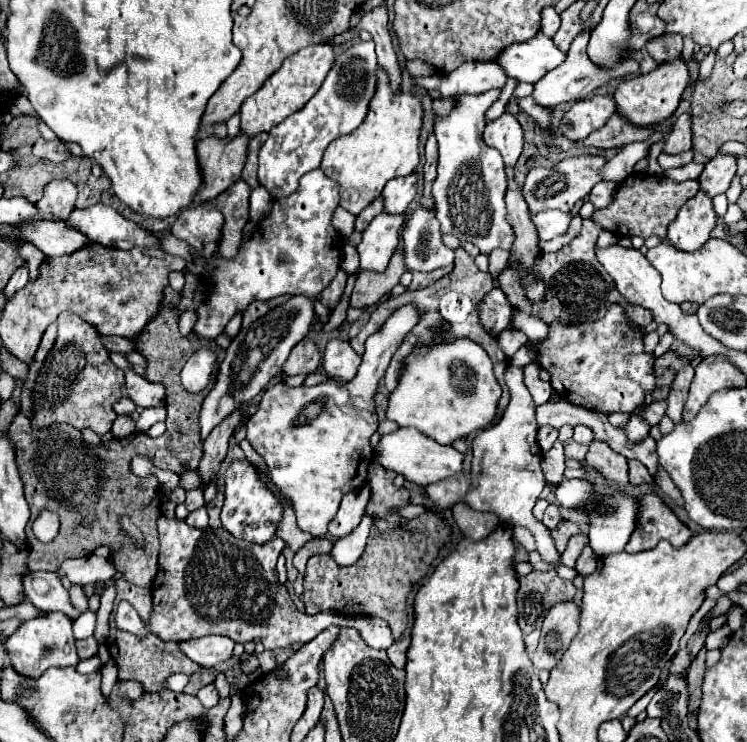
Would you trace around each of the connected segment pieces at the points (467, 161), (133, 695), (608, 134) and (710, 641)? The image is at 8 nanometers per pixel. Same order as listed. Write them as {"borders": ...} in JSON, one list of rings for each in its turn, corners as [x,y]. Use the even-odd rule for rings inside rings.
{"borders":[[[[491,89],[477,95],[457,95],[453,97],[455,107],[449,115],[435,115],[433,133],[439,145],[437,177],[433,181],[433,199],[437,209],[437,219],[441,223],[441,233],[455,235],[461,243],[471,241],[481,249],[481,253],[491,253],[493,249],[509,251],[515,241],[513,227],[505,221],[505,163],[499,151],[491,149],[483,141],[485,113],[497,101],[499,91]]],[[[119,681],[119,683],[121,683],[119,691],[121,695],[125,695],[125,699],[137,701],[143,695],[143,685],[139,681]]],[[[611,115],[605,125],[599,131],[593,131],[587,139],[577,141],[583,147],[597,147],[597,149],[615,149],[615,147],[623,147],[629,145],[633,141],[643,141],[647,139],[655,129],[647,129],[647,131],[639,131],[639,127],[631,127],[631,123],[627,123],[623,117],[619,115]]],[[[725,625],[723,629],[717,629],[717,631],[711,631],[705,639],[705,647],[707,649],[721,649],[727,645],[727,639],[731,637],[731,629]]]]}

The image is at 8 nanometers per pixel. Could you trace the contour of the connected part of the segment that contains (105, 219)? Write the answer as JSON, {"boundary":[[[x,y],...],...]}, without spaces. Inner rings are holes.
{"boundary":[[[93,205],[89,209],[75,209],[67,223],[71,227],[83,231],[91,241],[97,241],[107,247],[125,249],[131,247],[159,247],[157,237],[121,217],[113,207],[107,205]]]}

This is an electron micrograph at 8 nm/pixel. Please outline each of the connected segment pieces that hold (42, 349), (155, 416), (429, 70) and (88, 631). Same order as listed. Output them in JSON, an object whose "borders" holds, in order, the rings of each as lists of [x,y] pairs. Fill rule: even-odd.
{"borders":[[[[51,323],[51,325],[45,329],[45,333],[43,333],[41,345],[39,345],[37,353],[35,353],[35,361],[39,361],[39,363],[45,361],[47,353],[51,351],[51,347],[53,347],[53,343],[55,343],[55,335],[57,335],[57,323]]],[[[161,405],[161,407],[149,407],[149,409],[145,409],[145,411],[139,415],[139,419],[137,419],[137,431],[141,431],[141,433],[149,431],[149,427],[151,427],[153,423],[165,421],[165,417],[167,417],[167,411],[165,411],[163,405]]],[[[420,59],[407,60],[406,68],[408,72],[416,77],[427,76],[427,74],[436,74],[437,70],[432,65],[421,61]]],[[[85,611],[79,615],[79,619],[73,623],[73,635],[75,639],[87,639],[93,635],[95,629],[95,613]]]]}

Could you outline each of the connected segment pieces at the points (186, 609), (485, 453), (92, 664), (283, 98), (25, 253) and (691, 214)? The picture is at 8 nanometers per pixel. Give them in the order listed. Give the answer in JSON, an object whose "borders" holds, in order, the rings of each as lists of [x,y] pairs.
{"borders":[[[[159,517],[157,523],[159,529],[159,539],[161,539],[161,551],[159,551],[159,571],[153,581],[153,611],[149,621],[143,621],[137,611],[133,611],[131,605],[124,605],[121,601],[117,605],[115,621],[117,627],[123,631],[129,631],[133,635],[145,637],[145,633],[153,633],[163,641],[187,641],[193,637],[203,637],[203,635],[225,635],[233,639],[235,643],[245,643],[251,639],[261,639],[265,643],[265,649],[281,649],[293,643],[309,643],[313,637],[317,637],[321,631],[329,629],[331,625],[337,627],[353,627],[359,631],[361,639],[373,647],[373,649],[387,649],[393,643],[391,631],[387,623],[379,617],[351,617],[345,611],[321,611],[317,615],[305,615],[299,613],[283,585],[277,581],[277,559],[285,547],[285,541],[275,537],[271,543],[265,545],[253,545],[253,543],[243,543],[241,539],[235,539],[233,535],[227,535],[223,529],[193,529],[185,521],[179,519],[167,519]]],[[[507,367],[505,383],[511,391],[511,401],[501,417],[501,421],[493,427],[487,427],[471,443],[471,471],[469,475],[453,475],[435,485],[425,487],[425,499],[431,501],[431,509],[451,509],[455,503],[463,501],[475,511],[491,511],[501,517],[507,525],[527,527],[537,539],[537,551],[545,561],[559,561],[559,553],[553,545],[549,529],[539,523],[531,509],[539,499],[545,477],[541,473],[541,449],[537,445],[537,421],[535,421],[535,401],[531,399],[529,389],[523,383],[523,369]]],[[[89,657],[85,661],[79,661],[75,667],[77,673],[93,673],[97,669],[99,669],[99,657]]],[[[309,45],[301,51],[293,53],[283,61],[283,65],[265,81],[265,85],[251,95],[241,105],[241,131],[249,137],[255,137],[259,133],[267,133],[271,127],[299,111],[319,89],[319,83],[323,83],[327,71],[333,63],[333,49],[331,45]]],[[[24,243],[18,247],[18,253],[26,260],[29,267],[29,282],[36,279],[39,266],[41,265],[45,256],[43,253],[31,243]]],[[[697,193],[679,209],[675,221],[667,227],[667,241],[681,251],[697,251],[709,239],[715,223],[717,215],[711,199]]]]}

